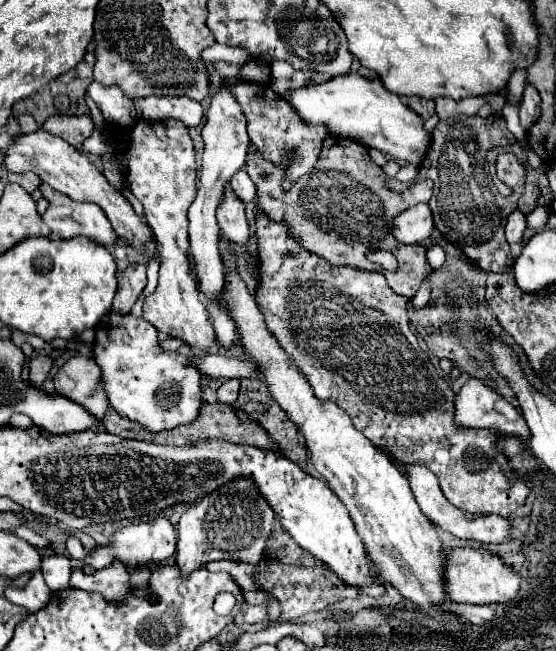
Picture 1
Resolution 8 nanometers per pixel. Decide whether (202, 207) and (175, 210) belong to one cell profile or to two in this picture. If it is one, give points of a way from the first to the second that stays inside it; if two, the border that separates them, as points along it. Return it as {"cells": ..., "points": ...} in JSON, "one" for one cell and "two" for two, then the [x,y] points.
{"cells":"two","points":[[190,251],[188,211],[196,198],[199,170]]}

